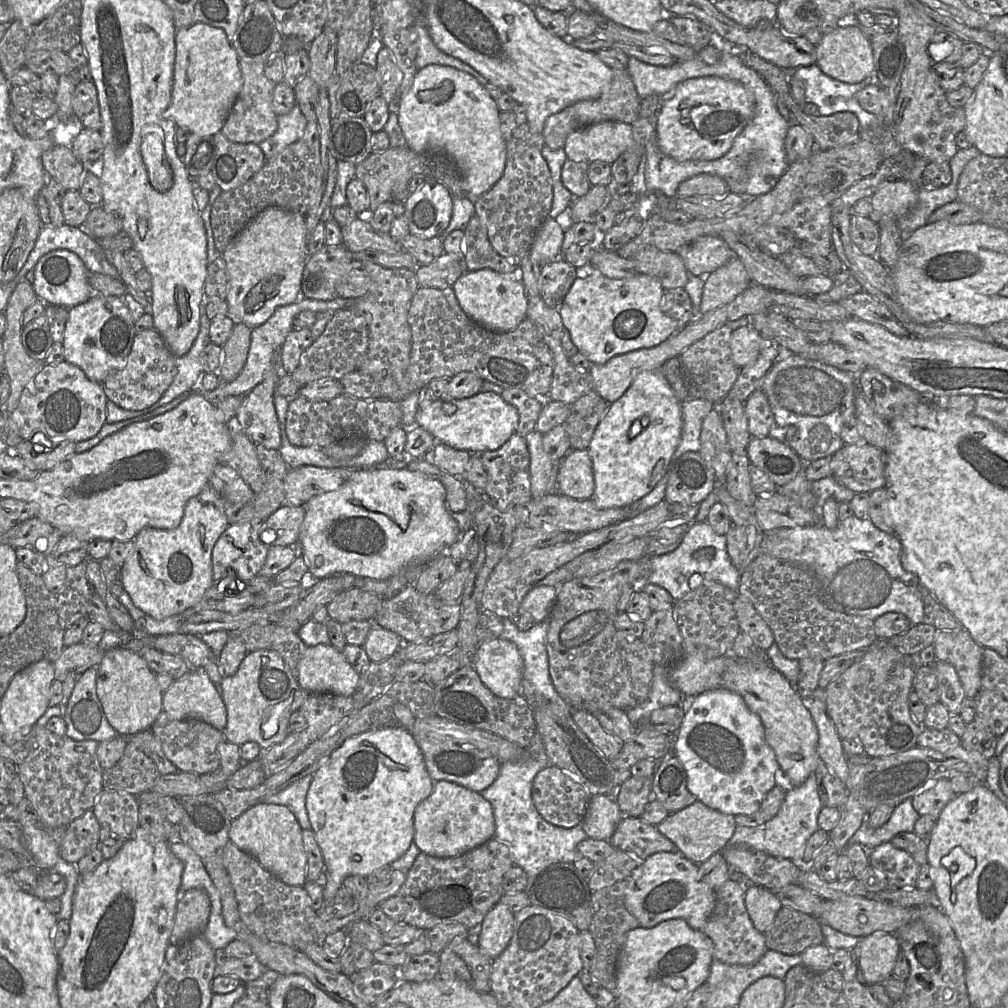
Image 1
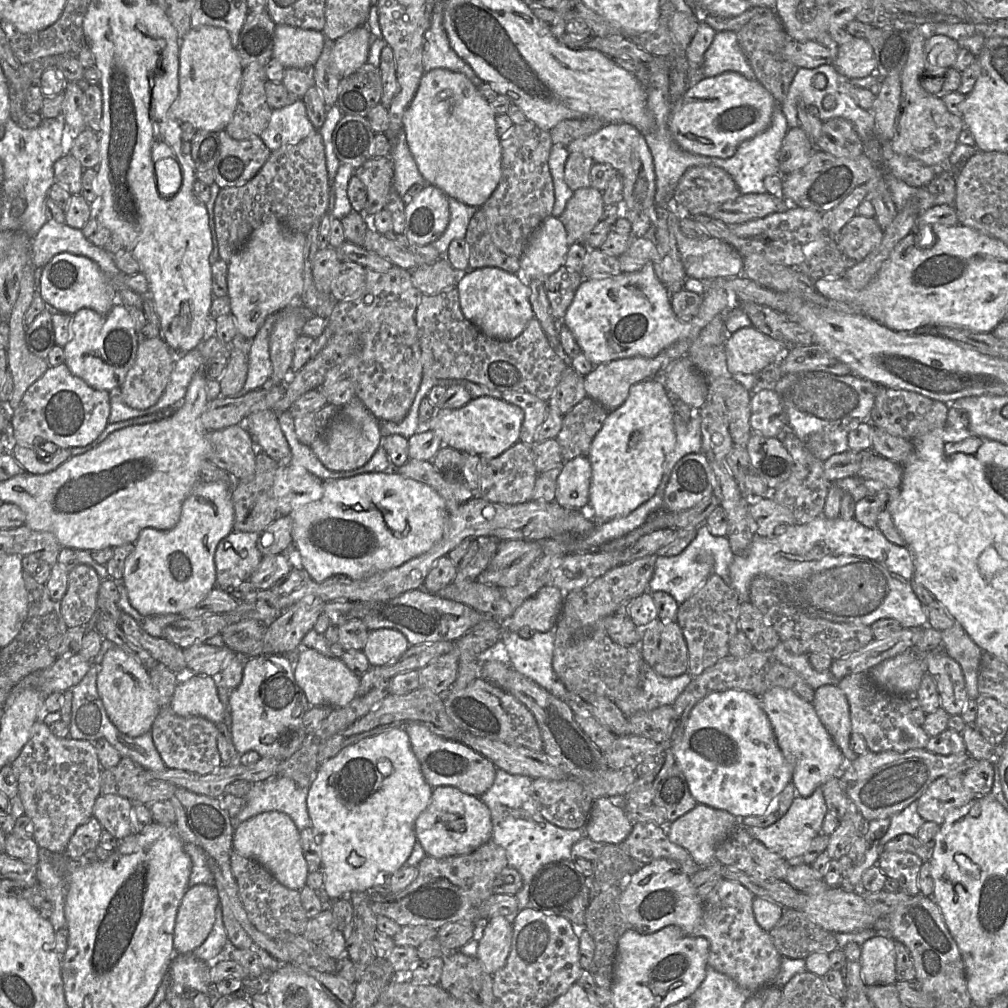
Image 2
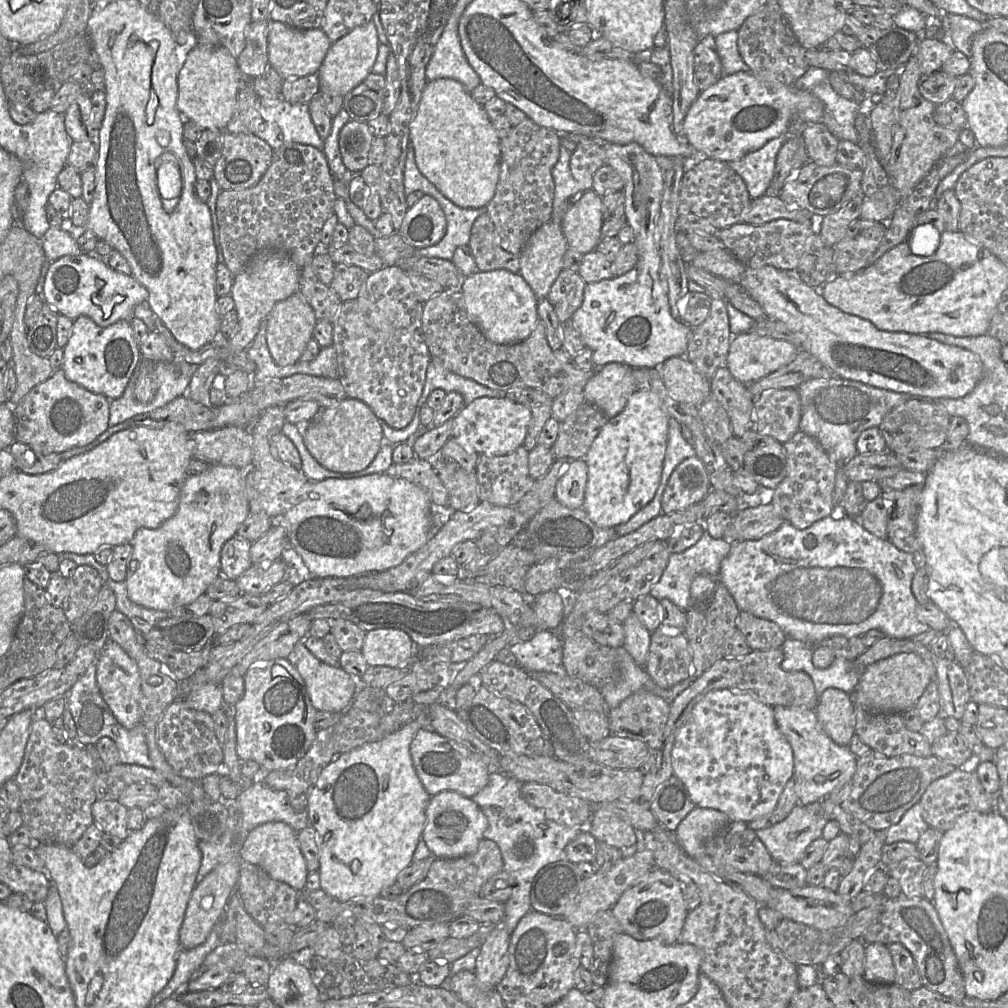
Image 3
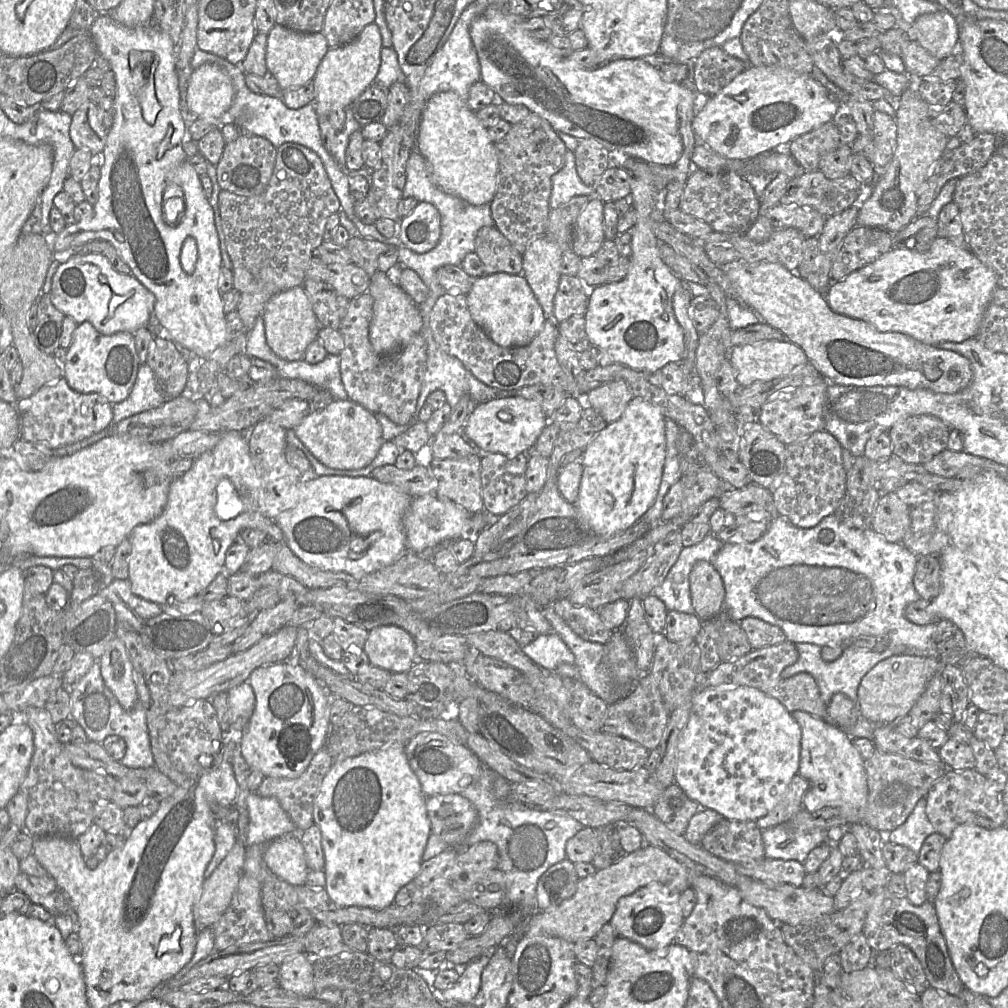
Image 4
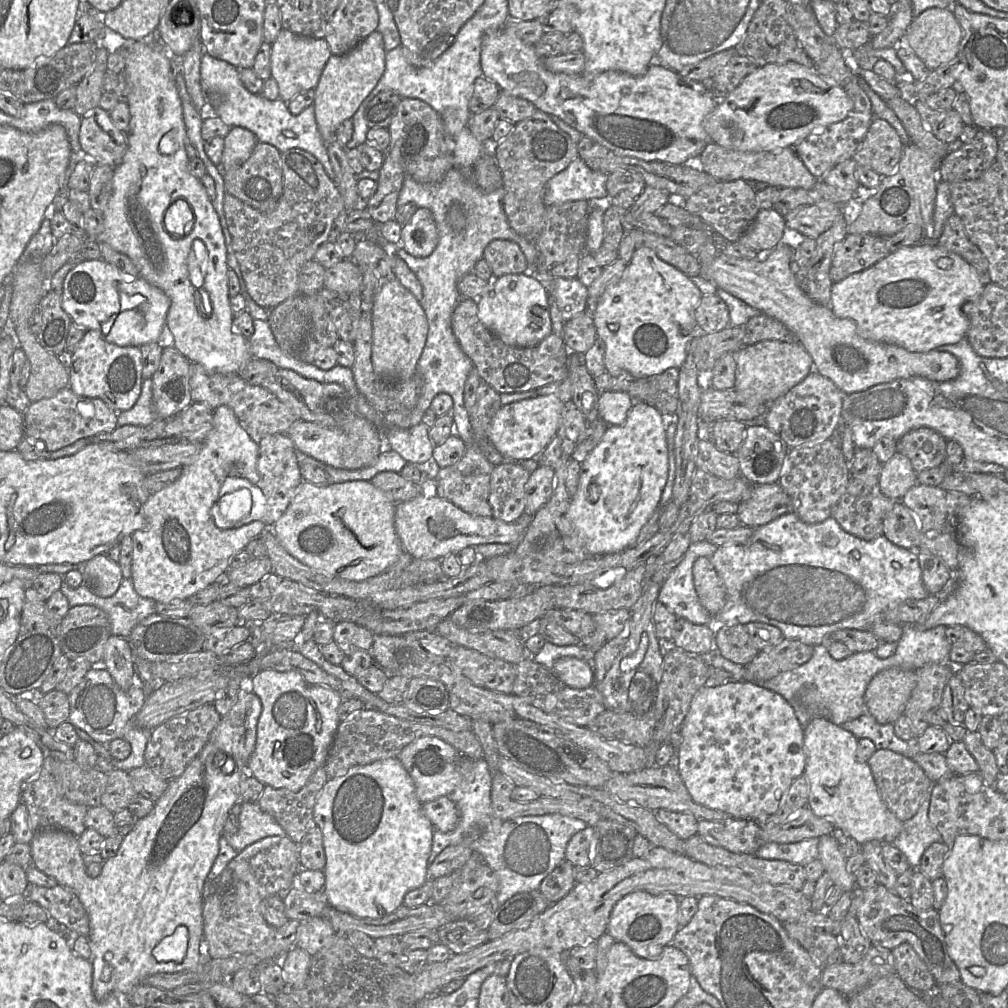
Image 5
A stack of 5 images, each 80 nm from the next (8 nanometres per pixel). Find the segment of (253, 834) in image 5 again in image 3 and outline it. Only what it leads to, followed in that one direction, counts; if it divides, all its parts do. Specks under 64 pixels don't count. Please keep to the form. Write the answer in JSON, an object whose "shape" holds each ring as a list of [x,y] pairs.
{"shape":[[[263,782],[246,784],[235,802],[240,812],[239,847],[252,829],[267,822],[283,822],[297,833],[309,825],[306,810],[295,811],[284,791],[272,789]]]}

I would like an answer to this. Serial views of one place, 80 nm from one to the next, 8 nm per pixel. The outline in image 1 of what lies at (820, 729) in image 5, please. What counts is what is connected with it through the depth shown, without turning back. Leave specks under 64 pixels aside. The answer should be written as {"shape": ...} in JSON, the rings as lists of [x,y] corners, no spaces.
{"shape":[[[702,652],[685,653],[681,659],[670,666],[669,681],[684,697],[695,697],[714,689],[727,689],[739,694],[749,710],[757,714],[764,727],[766,742],[775,752],[776,760],[787,780],[793,786],[799,786],[814,773],[819,761],[817,754],[818,731],[813,718],[797,689],[769,662],[741,659],[732,653],[725,656],[707,658]]]}

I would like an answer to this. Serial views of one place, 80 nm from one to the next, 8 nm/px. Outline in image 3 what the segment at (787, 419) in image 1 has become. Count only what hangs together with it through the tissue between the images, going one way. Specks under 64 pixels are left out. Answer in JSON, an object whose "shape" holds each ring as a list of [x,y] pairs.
{"shape":[[[840,377],[811,379],[800,384],[797,391],[801,400],[800,431],[816,439],[837,466],[858,454],[856,442],[864,430],[878,428],[890,411],[911,397]]]}

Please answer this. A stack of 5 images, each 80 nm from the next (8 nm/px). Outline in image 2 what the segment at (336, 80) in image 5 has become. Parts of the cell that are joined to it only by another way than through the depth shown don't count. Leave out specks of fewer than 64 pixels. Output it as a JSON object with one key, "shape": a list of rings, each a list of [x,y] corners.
{"shape":[[[367,26],[358,27],[337,39],[332,48],[332,62],[338,74],[346,77],[367,62],[373,35]]]}

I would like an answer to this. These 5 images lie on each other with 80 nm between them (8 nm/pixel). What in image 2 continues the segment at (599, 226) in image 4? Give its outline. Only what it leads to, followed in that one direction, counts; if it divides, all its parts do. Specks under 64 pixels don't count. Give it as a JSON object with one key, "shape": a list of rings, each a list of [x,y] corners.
{"shape":[[[594,187],[582,188],[573,193],[560,216],[569,245],[584,242],[586,236],[601,221],[603,209],[603,194]]]}

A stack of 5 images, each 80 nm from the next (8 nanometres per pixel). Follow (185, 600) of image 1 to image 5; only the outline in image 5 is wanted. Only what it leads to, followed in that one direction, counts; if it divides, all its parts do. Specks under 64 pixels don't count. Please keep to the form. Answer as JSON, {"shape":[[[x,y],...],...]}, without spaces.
{"shape":[[[221,405],[214,409],[213,412],[213,428],[202,443],[202,448],[195,459],[189,465],[182,467],[182,473],[178,479],[172,484],[164,487],[160,491],[151,494],[144,505],[144,525],[142,528],[133,532],[133,558],[132,558],[132,576],[134,589],[143,598],[151,599],[159,603],[168,603],[173,599],[185,600],[190,598],[197,592],[207,588],[212,583],[223,579],[225,573],[229,569],[229,561],[239,551],[246,548],[247,544],[254,538],[257,538],[267,527],[262,520],[252,521],[248,524],[242,525],[236,528],[220,528],[216,525],[212,516],[212,507],[219,498],[220,488],[226,477],[238,477],[248,480],[251,484],[257,485],[258,473],[257,473],[257,460],[259,455],[258,439],[253,438],[246,430],[246,428],[238,421],[231,408],[226,405]]]}

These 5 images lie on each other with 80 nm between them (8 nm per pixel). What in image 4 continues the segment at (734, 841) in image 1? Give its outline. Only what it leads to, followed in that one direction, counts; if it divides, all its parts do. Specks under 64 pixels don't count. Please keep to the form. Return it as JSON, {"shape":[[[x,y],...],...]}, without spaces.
{"shape":[[[788,821],[762,830],[761,836],[766,858],[796,860],[802,864],[812,849],[828,841],[825,830],[796,834]]]}

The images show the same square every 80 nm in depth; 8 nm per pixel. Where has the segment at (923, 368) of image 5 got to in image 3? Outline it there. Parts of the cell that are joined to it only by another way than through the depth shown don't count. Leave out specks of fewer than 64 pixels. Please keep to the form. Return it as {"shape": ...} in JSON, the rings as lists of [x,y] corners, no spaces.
{"shape":[[[769,265],[747,268],[738,283],[761,305],[770,320],[782,322],[803,337],[802,348],[799,349],[814,355],[840,378],[911,397],[940,400],[965,397],[974,390],[984,375],[983,364],[974,352],[941,343],[925,335],[880,330],[872,322],[829,304],[814,287],[799,278],[797,269],[784,271]]]}

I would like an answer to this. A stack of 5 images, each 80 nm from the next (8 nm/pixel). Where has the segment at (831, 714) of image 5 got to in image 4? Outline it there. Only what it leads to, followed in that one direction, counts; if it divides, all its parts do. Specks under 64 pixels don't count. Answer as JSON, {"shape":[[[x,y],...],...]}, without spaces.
{"shape":[[[794,643],[799,653],[798,660],[784,668],[781,673],[783,678],[792,677],[798,673],[809,673],[816,681],[823,702],[828,705],[832,696],[836,693],[843,693],[857,704],[857,693],[859,684],[864,675],[877,663],[888,658],[892,654],[894,646],[888,646],[883,652],[873,650],[862,650],[853,646],[845,647],[842,655],[833,662],[825,662],[821,657],[821,647],[810,643]]]}

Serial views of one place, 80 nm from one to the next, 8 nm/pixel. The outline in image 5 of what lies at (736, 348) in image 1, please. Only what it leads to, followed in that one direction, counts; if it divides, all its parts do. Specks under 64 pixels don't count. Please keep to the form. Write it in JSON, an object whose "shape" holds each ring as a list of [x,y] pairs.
{"shape":[[[762,341],[743,346],[733,355],[736,362],[734,389],[750,394],[749,400],[757,400],[767,405],[786,394],[810,372],[815,371],[811,356],[798,342]]]}

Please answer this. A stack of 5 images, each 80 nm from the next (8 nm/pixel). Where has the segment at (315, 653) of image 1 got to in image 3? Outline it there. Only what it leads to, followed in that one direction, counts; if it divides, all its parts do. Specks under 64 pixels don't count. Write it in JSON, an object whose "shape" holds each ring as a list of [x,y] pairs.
{"shape":[[[299,641],[293,648],[296,669],[301,675],[313,707],[319,711],[344,713],[356,693],[356,677],[341,667],[330,666],[316,658]]]}

